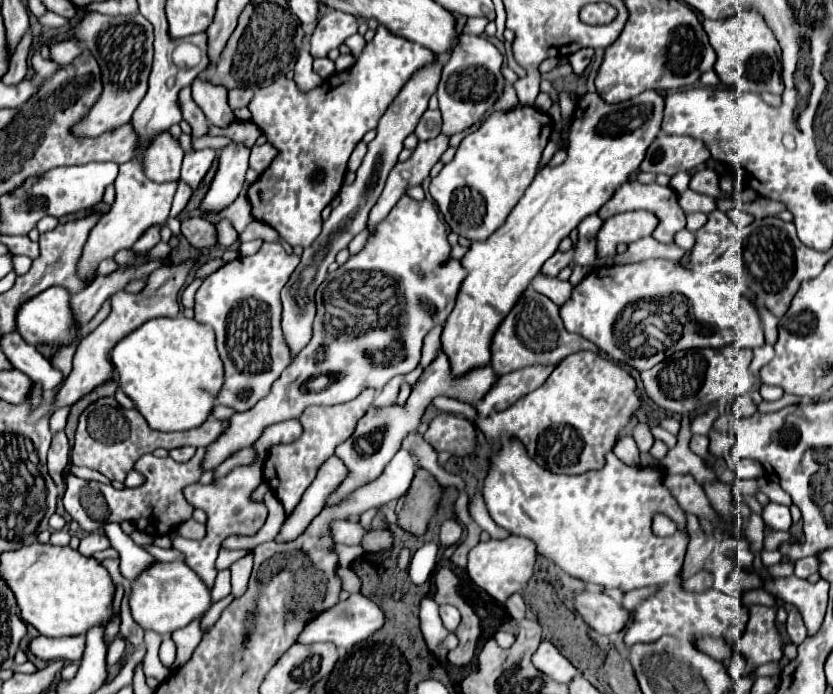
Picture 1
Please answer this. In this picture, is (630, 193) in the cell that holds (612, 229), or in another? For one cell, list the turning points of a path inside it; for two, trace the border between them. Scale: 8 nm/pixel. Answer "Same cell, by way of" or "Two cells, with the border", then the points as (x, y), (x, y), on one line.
Two cells, with the border (604, 220), (609, 219), (614, 215), (619, 215), (620, 213), (632, 212), (635, 210), (651, 211), (659, 219), (658, 228), (653, 232), (653, 236)

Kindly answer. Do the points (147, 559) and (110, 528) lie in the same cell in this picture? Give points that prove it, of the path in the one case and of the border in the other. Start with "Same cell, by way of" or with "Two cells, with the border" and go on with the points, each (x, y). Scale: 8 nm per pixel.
Same cell, by way of (127, 549)

